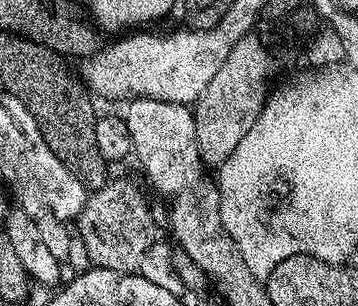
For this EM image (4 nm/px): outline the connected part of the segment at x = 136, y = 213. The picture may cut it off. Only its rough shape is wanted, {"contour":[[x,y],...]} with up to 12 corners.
{"contour":[[112,177],[74,220],[91,266],[125,273],[158,239],[132,179]]}

